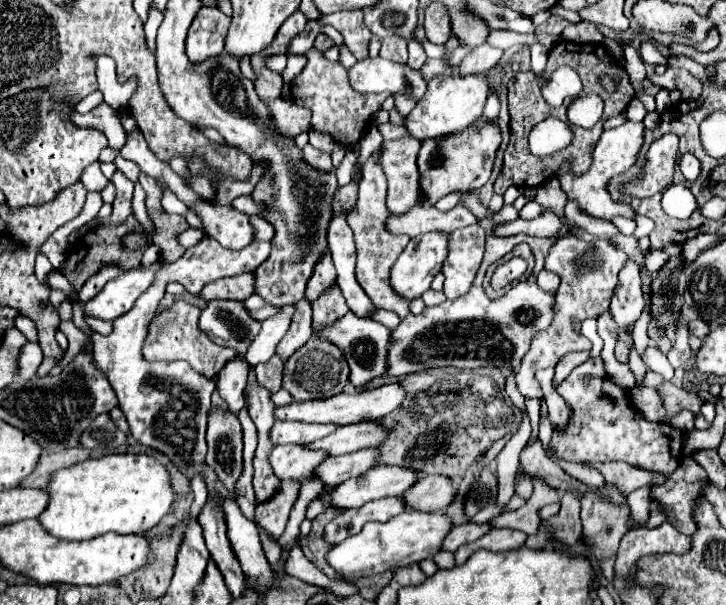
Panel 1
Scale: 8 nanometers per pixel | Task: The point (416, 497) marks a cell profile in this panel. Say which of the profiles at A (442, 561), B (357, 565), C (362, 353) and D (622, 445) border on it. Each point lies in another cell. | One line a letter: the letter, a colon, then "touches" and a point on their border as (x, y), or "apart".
A: apart
B: touches (425, 511)
C: apart
D: apart

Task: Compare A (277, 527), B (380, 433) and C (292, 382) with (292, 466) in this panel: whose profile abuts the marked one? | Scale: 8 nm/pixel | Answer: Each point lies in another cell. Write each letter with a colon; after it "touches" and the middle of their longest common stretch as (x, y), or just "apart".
A: touches (290, 478)
B: touches (318, 449)
C: apart

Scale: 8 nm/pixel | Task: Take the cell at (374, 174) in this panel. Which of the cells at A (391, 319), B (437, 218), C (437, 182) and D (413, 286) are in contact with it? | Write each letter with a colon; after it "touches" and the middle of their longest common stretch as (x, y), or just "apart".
A: touches (391, 310)
B: touches (391, 231)
C: apart
D: touches (390, 272)

